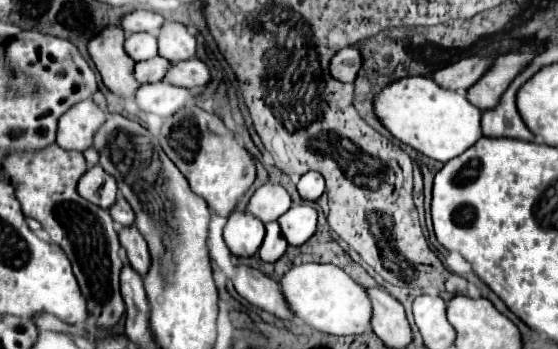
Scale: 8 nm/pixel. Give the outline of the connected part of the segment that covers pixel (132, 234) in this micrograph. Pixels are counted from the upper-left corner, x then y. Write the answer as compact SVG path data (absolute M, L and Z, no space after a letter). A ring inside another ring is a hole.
M123 227L119 233L119 241L127 251L131 267L143 277L147 273L147 269L151 267L151 255L149 255L147 243L141 237L141 233L137 231L137 227Z

